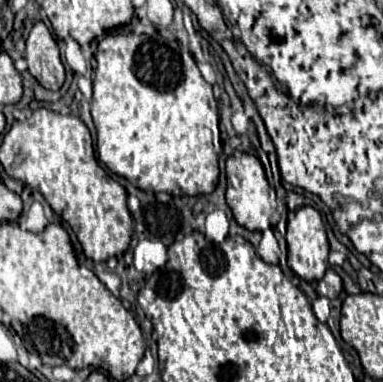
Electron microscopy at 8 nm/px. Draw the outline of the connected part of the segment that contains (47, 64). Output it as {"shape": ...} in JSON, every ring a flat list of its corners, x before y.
{"shape":[[38,21,32,27,26,39,24,57,28,61,28,71,38,79,38,83,44,89,58,91,62,87,64,65,60,61,60,51,58,51,58,45,52,33,48,31,48,27,42,21]]}

